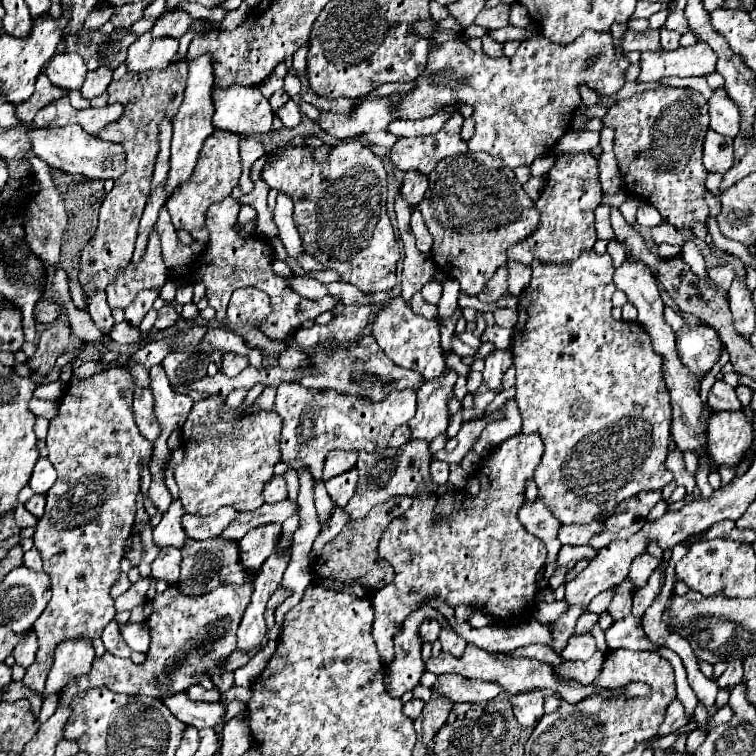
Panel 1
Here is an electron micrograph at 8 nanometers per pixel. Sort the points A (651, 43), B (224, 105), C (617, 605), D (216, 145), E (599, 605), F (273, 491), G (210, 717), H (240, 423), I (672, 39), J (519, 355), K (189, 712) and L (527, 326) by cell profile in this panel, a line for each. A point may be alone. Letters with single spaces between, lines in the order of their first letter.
A
B
C
D
E
F
G K
H
I
J L

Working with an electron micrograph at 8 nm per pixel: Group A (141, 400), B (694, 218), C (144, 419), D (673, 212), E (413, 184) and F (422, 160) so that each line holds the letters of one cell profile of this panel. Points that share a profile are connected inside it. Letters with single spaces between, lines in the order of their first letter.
A C
B D
E
F

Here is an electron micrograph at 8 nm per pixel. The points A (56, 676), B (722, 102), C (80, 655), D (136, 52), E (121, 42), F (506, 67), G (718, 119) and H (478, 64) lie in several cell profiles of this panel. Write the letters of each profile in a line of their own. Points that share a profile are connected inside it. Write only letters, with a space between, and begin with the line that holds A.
A C
B G
D
E
F H

